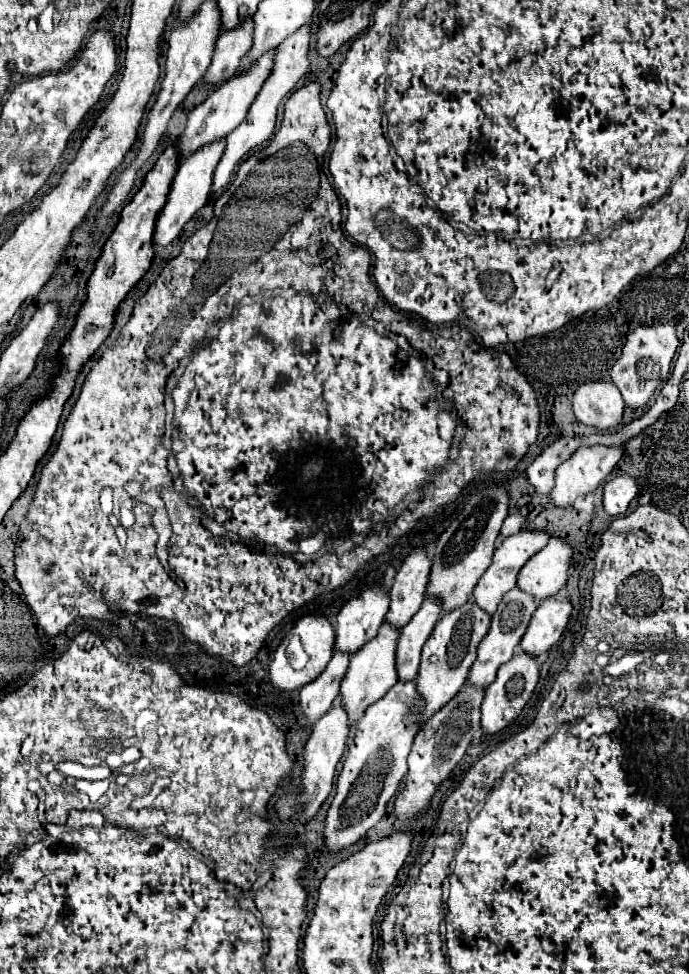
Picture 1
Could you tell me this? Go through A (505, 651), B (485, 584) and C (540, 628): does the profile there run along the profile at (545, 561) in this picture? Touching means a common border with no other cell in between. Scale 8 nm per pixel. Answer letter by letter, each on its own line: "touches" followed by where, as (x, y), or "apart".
A: touches (527, 593)
B: touches (529, 559)
C: touches (547, 597)

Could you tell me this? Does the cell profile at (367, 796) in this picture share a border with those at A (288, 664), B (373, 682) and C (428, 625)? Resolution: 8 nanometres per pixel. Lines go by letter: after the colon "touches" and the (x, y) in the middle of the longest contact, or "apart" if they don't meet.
A: apart
B: touches (376, 701)
C: touches (407, 680)

